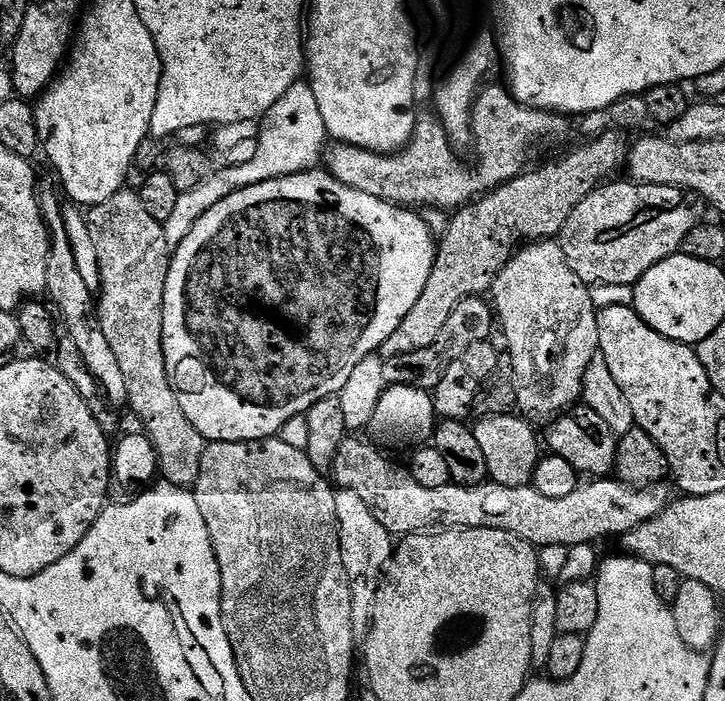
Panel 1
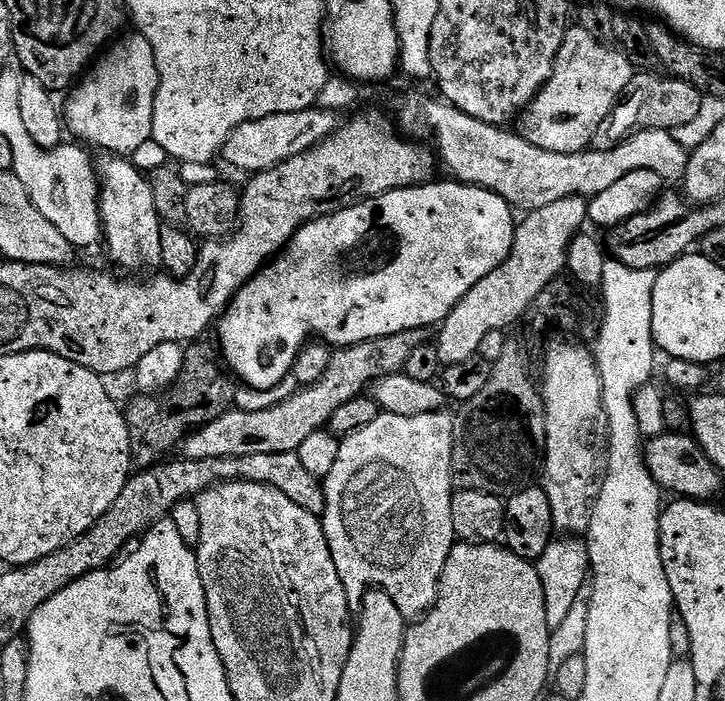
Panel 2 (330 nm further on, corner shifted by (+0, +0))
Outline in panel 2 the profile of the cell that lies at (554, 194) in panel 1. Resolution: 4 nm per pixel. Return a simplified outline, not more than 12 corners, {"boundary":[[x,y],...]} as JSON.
{"boundary":[[652,70],[633,75],[611,119],[620,136],[686,126],[704,93]]}

